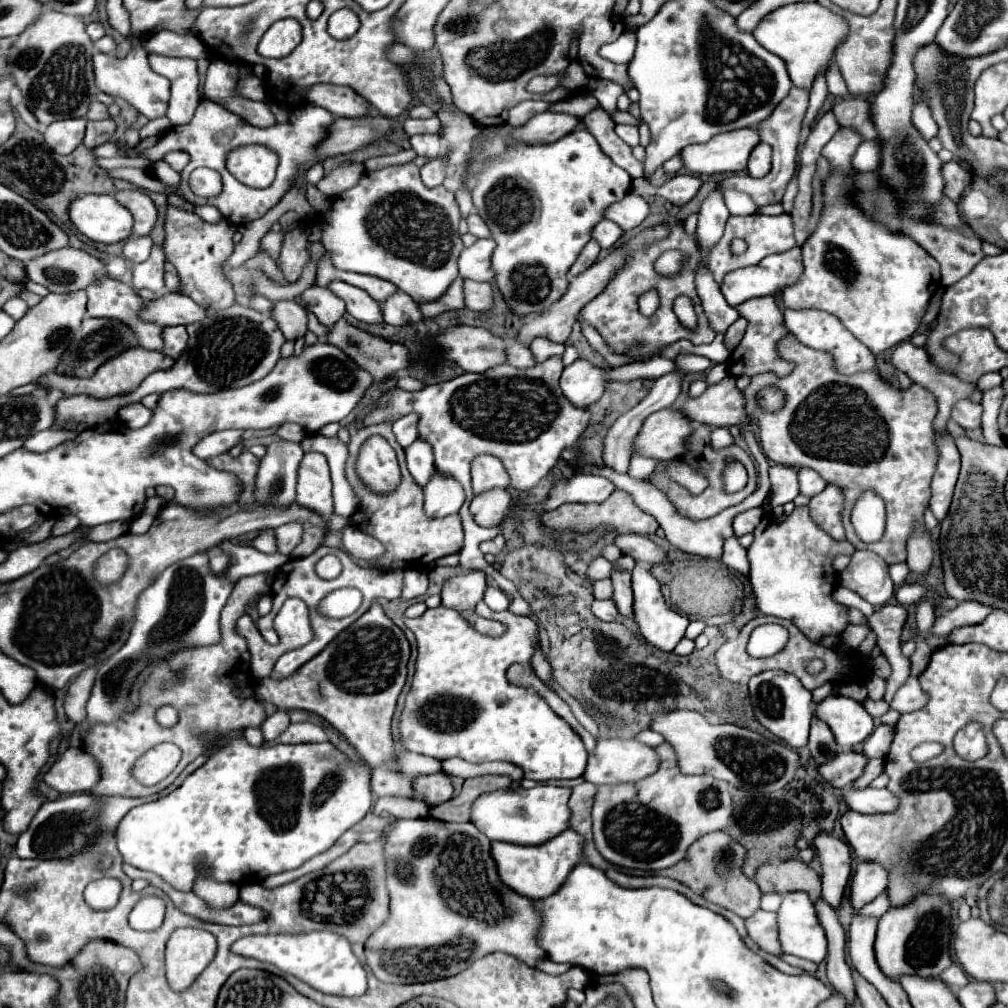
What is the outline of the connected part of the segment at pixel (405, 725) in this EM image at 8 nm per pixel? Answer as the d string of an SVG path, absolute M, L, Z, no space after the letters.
M481 601L481 617L497 619L507 625L507 633L501 637L485 637L477 633L457 611L447 607L427 609L417 619L405 619L407 627L417 639L417 663L411 691L407 693L405 707L399 721L401 743L409 751L417 751L439 761L449 757L461 757L469 763L485 761L509 761L523 767L527 779L575 779L581 777L587 765L587 751L581 737L547 705L547 701L529 687L513 685L507 679L507 669L513 663L531 665L539 643L539 625L531 617L513 615L511 611L495 613Z

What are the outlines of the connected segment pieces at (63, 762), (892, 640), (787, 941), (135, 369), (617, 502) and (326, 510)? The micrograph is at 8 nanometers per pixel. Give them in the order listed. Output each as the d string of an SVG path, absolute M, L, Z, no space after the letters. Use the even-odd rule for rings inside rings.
M67 749L51 769L43 775L43 781L59 793L83 793L95 785L95 761L81 749Z
M883 605L869 619L869 627L877 633L877 645L891 663L891 675L887 679L885 701L891 703L895 691L910 676L910 661L902 654L901 631L907 621L907 609L903 605Z
M787 893L777 911L781 951L821 963L827 955L827 939L817 921L813 901L805 893Z
M131 347L131 351L125 351L123 355L115 355L115 359L107 359L107 363L103 363L103 367L99 367L99 371L95 371L95 375L87 377L87 379L79 379L79 377L71 377L71 375L59 375L59 373L49 373L47 379L41 377L41 381L49 387L51 393L63 393L63 395L91 395L91 397L113 397L113 395L123 395L133 391L149 373L157 371L157 369L169 369L173 365L173 359L163 355L161 351L147 351L143 347Z
M615 489L611 493L611 497L599 505L579 505L579 503L565 503L563 507L557 507L555 511L549 511L545 513L543 517L543 523L547 527L553 527L553 529L573 529L577 533L589 533L591 529L599 527L599 525L605 525L605 527L625 527L625 531L635 531L637 535L649 535L649 533L655 533L659 523L643 513L631 499L631 495L627 495L625 491L619 491Z
M305 453L299 465L295 503L315 511L327 523L329 531L341 531L347 527L347 519L335 515L331 490L332 481L325 455Z

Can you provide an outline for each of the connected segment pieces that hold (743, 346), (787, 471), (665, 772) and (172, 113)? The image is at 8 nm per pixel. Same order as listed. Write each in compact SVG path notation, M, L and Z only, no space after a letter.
M759 297L759 299L749 299L747 303L741 303L739 307L735 307L739 311L741 317L745 317L749 321L747 325L747 333L745 337L741 339L739 347L729 355L727 359L727 365L729 365L729 375L733 377L739 377L739 375L757 375L757 373L763 373L763 371L773 371L777 377L785 377L791 373L793 365L789 361L783 361L777 357L777 341L789 333L785 323L783 323L783 315L781 311L777 309L775 305L775 299L773 297Z
M783 465L769 467L769 483L771 483L771 495L769 495L767 511L771 511L777 505L785 505L799 495L797 471L791 467L783 467Z
M667 743L655 747L659 769L637 781L599 785L593 801L593 841L597 851L613 865L655 871L675 865L701 835L727 829L733 799L731 785L707 775L683 775Z
M151 53L149 65L155 73L171 81L171 99L167 111L171 125L189 123L201 101L197 63Z

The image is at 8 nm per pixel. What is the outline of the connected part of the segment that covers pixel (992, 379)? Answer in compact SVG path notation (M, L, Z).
M985 373L979 381L977 381L977 387L981 389L981 391L985 391L985 389L993 389L993 387L999 387L1001 385L1001 375L999 373Z

